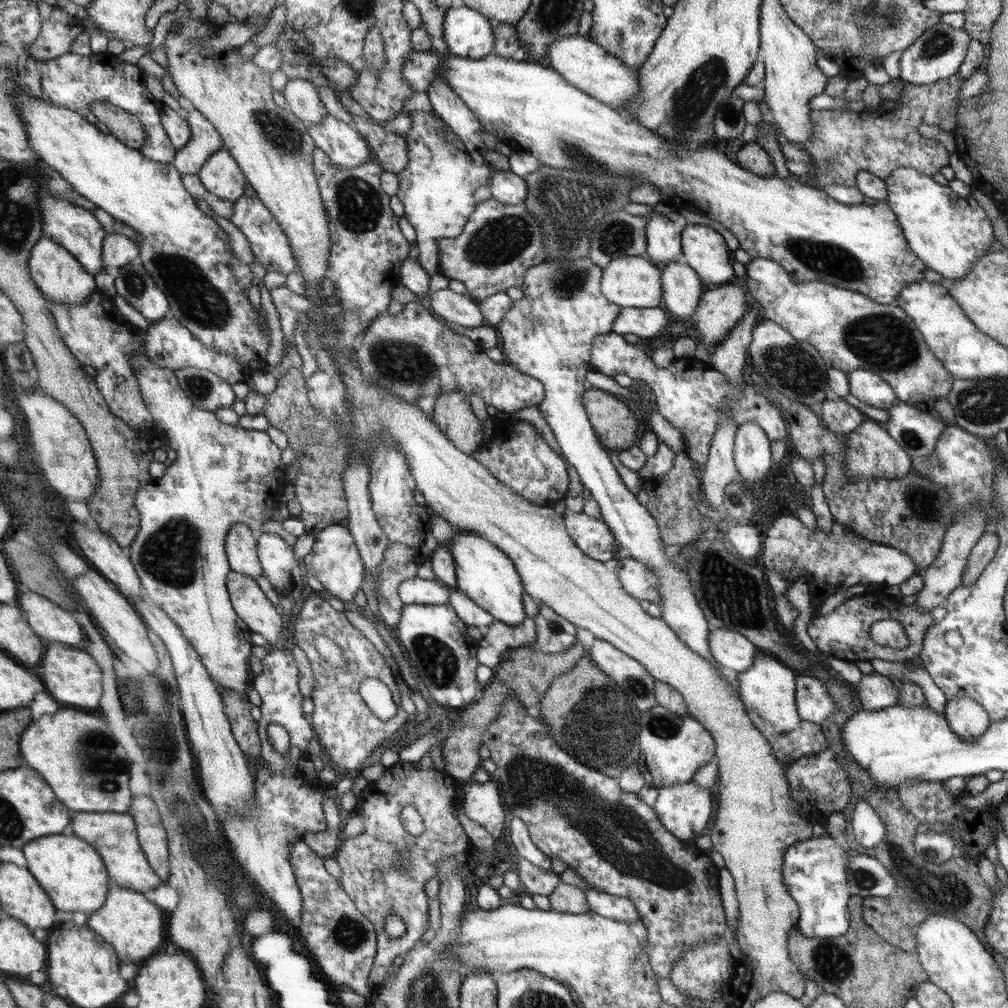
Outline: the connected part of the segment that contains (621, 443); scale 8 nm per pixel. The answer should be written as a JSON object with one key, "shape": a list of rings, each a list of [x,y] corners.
{"shape":[[[592,388],[584,391],[582,405],[596,437],[608,448],[623,451],[636,445],[638,420],[614,394]]]}

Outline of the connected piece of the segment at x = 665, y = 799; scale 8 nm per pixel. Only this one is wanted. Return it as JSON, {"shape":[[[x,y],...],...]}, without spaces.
{"shape":[[[688,781],[658,788],[653,808],[663,825],[681,841],[701,836],[710,824],[714,800],[710,787],[696,786]]]}

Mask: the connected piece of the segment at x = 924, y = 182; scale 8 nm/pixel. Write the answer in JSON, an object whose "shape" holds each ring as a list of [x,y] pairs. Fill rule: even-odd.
{"shape":[[[898,167],[885,180],[886,201],[898,217],[907,243],[928,269],[941,274],[944,282],[966,276],[972,265],[991,249],[991,242],[996,239],[992,223],[972,196],[960,197],[951,187],[938,184],[912,167]]]}

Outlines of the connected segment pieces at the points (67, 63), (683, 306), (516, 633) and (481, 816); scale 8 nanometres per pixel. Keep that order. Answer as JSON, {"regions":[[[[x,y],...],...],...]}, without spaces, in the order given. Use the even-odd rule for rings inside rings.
{"regions":[[[[108,52],[92,53],[88,56],[76,53],[66,53],[55,59],[39,61],[38,67],[42,80],[44,97],[52,104],[69,108],[80,113],[90,122],[91,104],[95,102],[110,102],[114,106],[123,108],[141,120],[145,136],[145,156],[156,163],[168,164],[175,159],[178,151],[171,144],[171,139],[160,123],[161,105],[155,100],[155,96],[148,91],[145,74],[133,64],[120,64],[117,56]]],[[[669,262],[663,266],[664,304],[676,320],[688,320],[695,314],[702,294],[702,282],[686,262]]],[[[526,617],[518,626],[508,626],[495,621],[483,629],[482,639],[478,641],[479,663],[484,667],[494,667],[501,663],[508,651],[516,647],[528,647],[536,641],[536,626],[533,618]]],[[[470,781],[470,788],[464,796],[464,812],[470,820],[478,822],[494,839],[500,838],[504,832],[504,810],[502,796],[500,796],[496,781],[486,783]]]]}

